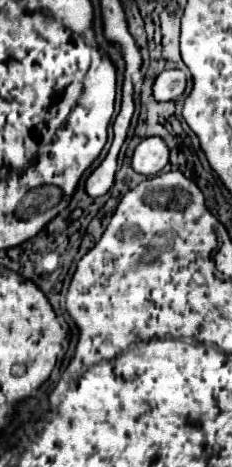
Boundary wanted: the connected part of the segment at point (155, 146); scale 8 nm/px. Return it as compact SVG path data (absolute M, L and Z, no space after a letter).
M162 138L142 140L132 156L132 168L142 176L154 176L168 164L168 148Z

